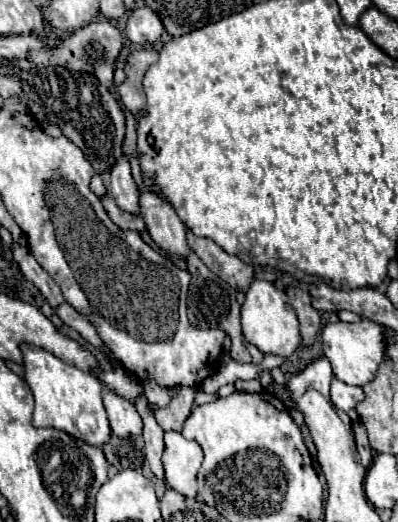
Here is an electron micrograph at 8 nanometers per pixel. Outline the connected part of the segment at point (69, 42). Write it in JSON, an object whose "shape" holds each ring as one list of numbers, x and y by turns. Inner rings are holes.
{"shape":[[107,19,93,21,85,27,81,27,75,33,69,33,65,39,55,49,45,49,45,51,33,51,29,53,29,61,41,67,51,67,51,65,61,65,71,71,87,71,99,77,99,81,105,81,105,85,111,87,113,83,113,63,119,57,119,51,123,47,123,39,117,27,113,27]]}

